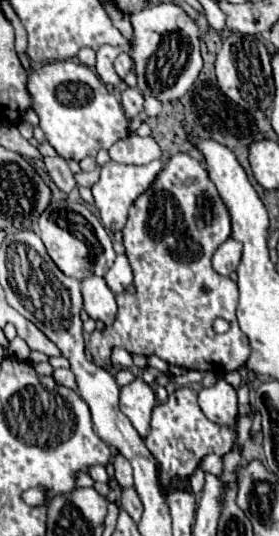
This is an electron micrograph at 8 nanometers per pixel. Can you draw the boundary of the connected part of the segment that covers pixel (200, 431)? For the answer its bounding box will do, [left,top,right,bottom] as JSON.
[145,387,237,487]

